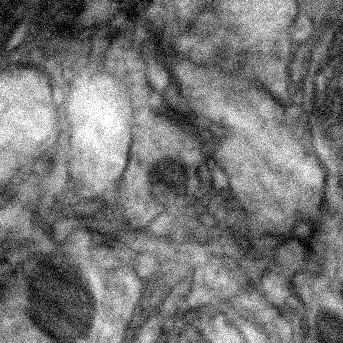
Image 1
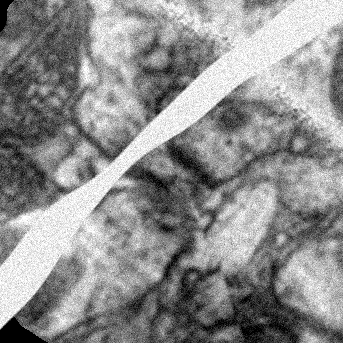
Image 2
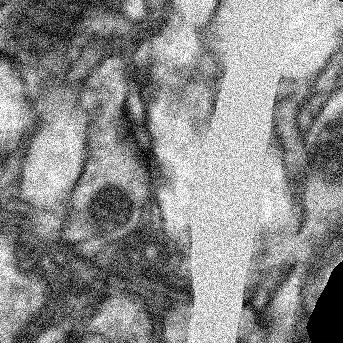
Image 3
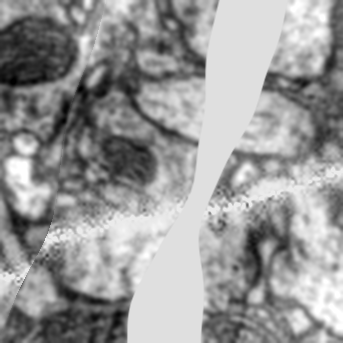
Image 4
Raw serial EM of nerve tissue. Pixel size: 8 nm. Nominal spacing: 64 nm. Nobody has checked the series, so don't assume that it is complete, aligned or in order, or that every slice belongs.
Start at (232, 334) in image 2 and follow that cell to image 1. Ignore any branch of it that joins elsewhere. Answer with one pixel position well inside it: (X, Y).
(101, 10)

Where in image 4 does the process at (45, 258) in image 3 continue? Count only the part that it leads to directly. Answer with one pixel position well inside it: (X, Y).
(24, 144)

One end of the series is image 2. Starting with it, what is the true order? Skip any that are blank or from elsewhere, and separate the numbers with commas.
2, 4, 1, 3

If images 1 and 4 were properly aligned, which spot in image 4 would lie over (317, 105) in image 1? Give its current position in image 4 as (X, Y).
(237, 328)

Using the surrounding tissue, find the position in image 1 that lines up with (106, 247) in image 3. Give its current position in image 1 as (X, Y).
(175, 220)

